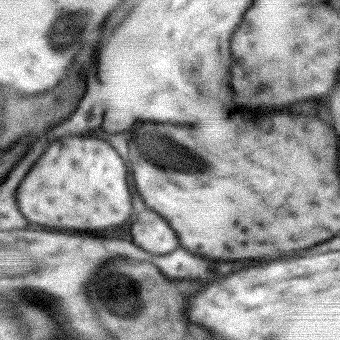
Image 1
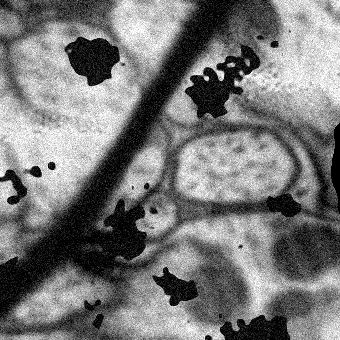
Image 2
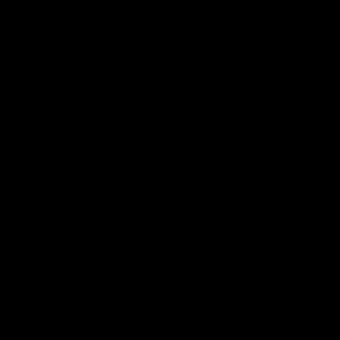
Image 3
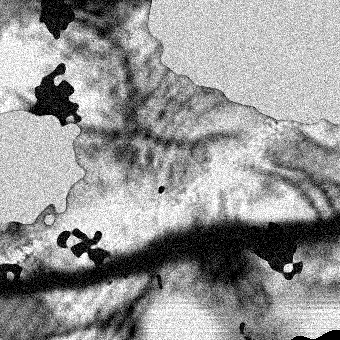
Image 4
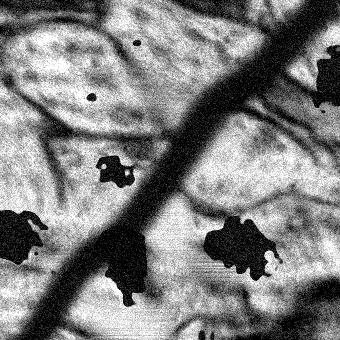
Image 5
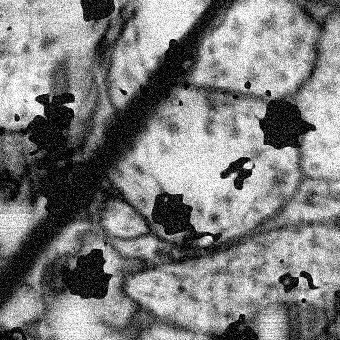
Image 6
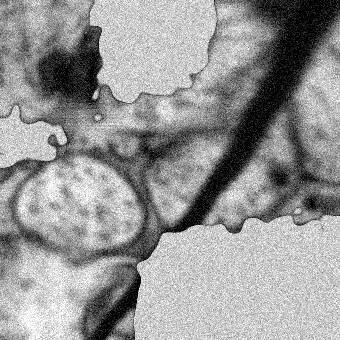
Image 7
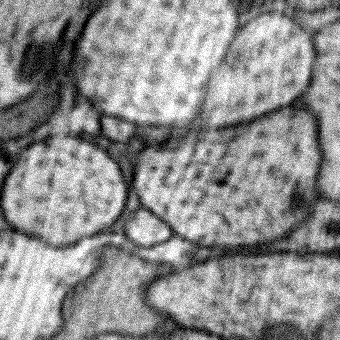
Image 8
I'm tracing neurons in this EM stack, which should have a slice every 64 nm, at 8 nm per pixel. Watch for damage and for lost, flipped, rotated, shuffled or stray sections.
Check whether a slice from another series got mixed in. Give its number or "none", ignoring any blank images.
none

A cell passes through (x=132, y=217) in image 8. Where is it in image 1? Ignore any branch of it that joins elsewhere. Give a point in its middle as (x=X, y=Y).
(x=151, y=233)

